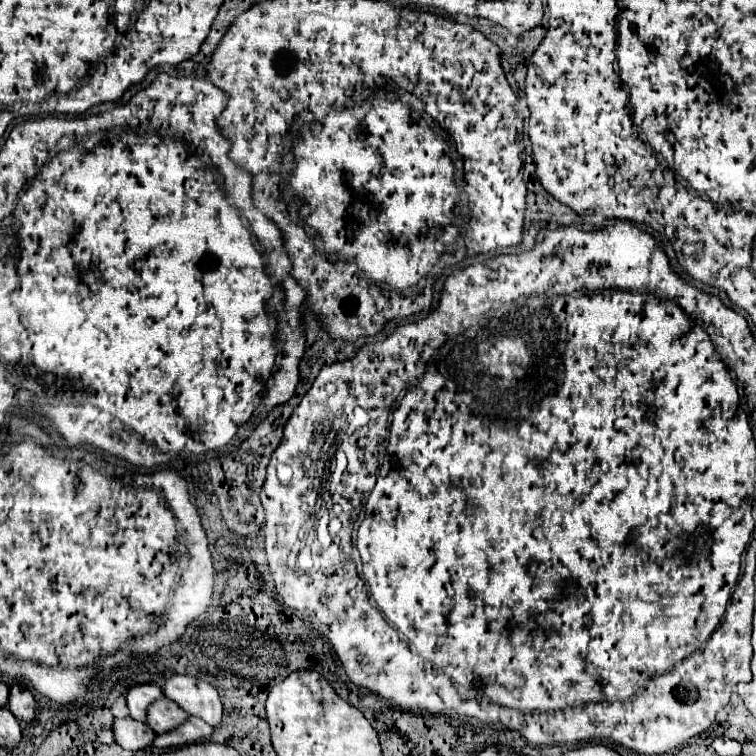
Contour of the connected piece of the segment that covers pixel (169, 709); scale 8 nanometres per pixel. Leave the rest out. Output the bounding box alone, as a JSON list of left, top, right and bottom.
[148,699,190,735]

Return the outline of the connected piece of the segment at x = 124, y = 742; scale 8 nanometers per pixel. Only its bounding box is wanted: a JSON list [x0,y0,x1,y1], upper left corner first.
[114,717,156,751]

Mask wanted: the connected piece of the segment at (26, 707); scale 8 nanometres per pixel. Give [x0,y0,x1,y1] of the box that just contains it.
[8,685,36,723]

